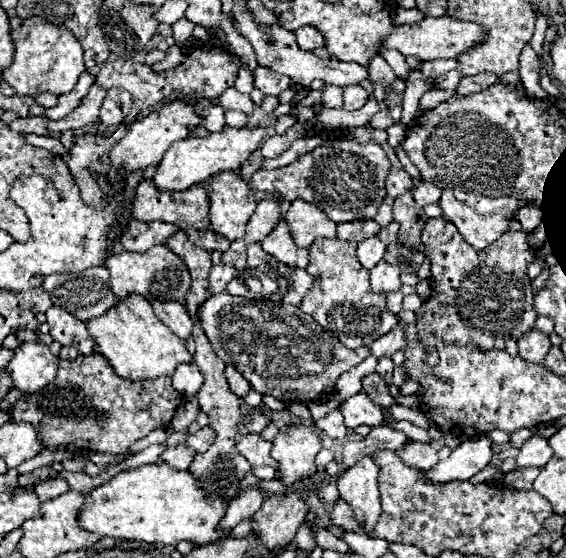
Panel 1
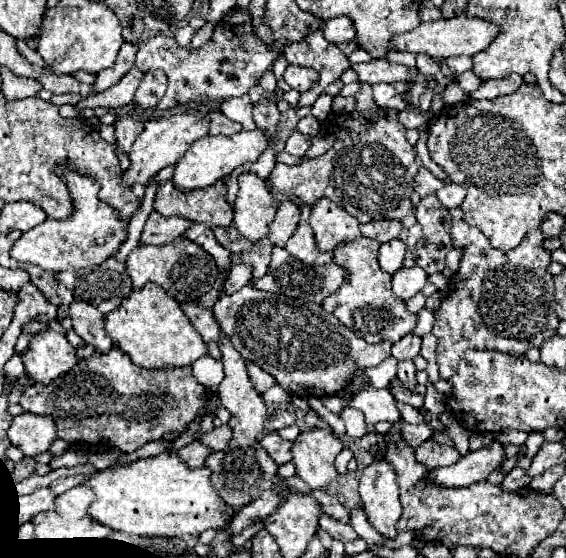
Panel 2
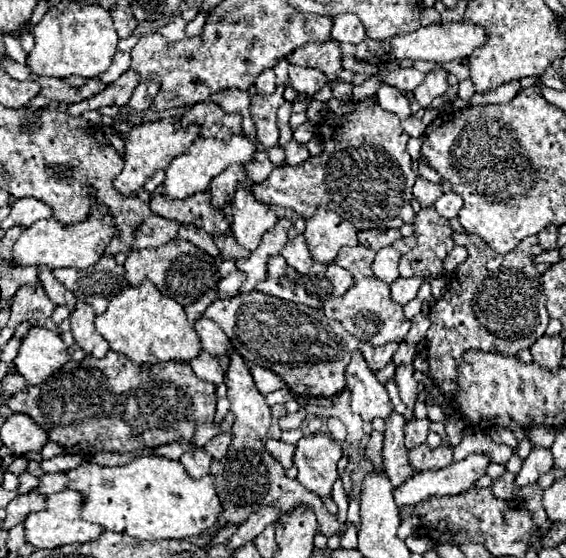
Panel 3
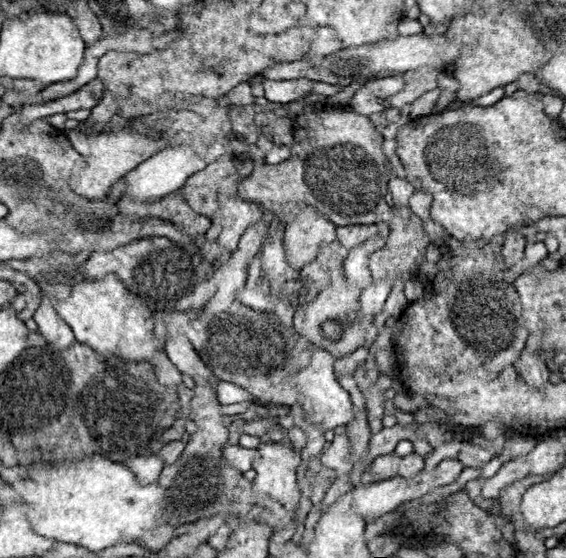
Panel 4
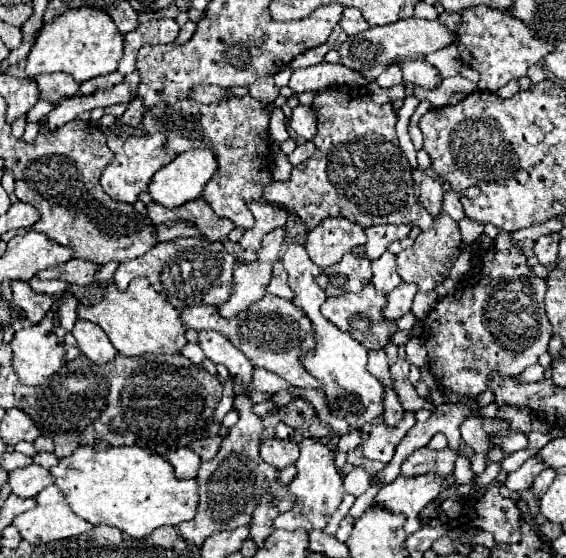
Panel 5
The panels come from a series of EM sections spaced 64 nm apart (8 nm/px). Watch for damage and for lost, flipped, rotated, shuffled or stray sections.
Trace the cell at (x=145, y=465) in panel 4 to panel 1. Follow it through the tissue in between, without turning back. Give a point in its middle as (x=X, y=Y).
(x=180, y=458)

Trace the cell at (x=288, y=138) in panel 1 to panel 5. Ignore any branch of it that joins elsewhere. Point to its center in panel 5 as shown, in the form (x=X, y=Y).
(x=303, y=153)

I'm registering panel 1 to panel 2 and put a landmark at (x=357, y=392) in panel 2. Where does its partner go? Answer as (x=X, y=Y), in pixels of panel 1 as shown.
(x=336, y=395)

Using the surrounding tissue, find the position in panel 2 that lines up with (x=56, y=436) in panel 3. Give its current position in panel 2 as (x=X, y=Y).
(x=60, y=435)

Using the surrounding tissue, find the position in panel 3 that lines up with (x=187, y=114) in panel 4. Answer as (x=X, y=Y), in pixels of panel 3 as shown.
(x=211, y=105)

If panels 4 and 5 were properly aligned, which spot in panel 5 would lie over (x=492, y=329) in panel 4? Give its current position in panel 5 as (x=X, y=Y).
(x=521, y=323)

